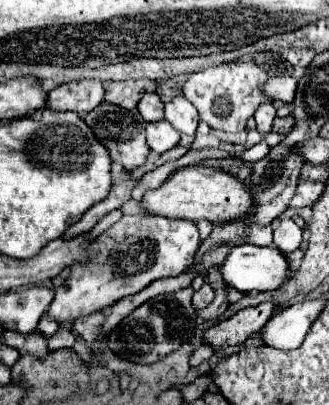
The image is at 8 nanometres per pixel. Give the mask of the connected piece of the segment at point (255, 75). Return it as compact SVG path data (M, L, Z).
M232 61L208 65L206 69L190 73L182 87L182 95L198 109L200 119L212 129L226 133L240 133L246 129L246 121L254 115L260 101L268 101L260 93L260 85L268 79L268 73L252 61Z

